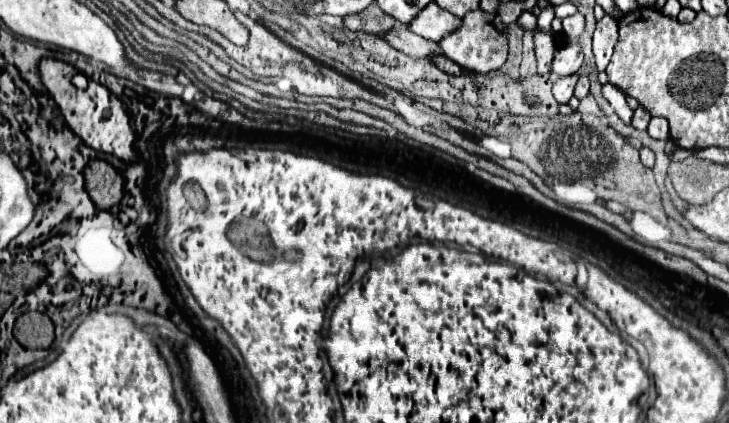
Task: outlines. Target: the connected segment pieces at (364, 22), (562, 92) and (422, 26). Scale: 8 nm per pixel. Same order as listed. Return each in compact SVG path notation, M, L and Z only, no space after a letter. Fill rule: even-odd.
M370 4L364 12L344 16L344 28L348 28L348 30L362 30L362 32L382 34L392 26L394 26L394 20L388 14L384 14L378 8L378 4Z
M572 74L568 78L558 78L552 86L552 94L560 104L568 104L568 100L574 96L574 86L576 86L578 74Z
M432 2L428 4L428 8L424 8L424 12L420 12L420 16L416 16L416 20L410 24L410 30L438 44L446 34L454 32L460 26L462 20L458 16L452 16L450 12L442 10L436 2Z

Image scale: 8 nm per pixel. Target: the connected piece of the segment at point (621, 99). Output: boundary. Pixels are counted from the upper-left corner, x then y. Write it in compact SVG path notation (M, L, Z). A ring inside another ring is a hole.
M604 84L602 86L602 94L610 102L610 106L614 108L614 112L628 124L630 118L632 118L632 110L626 104L626 96L618 88L612 88L612 84Z

